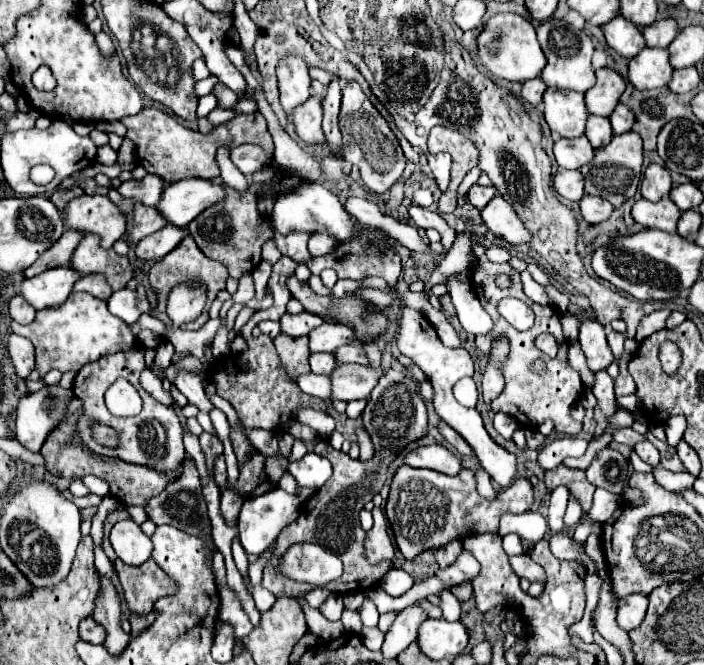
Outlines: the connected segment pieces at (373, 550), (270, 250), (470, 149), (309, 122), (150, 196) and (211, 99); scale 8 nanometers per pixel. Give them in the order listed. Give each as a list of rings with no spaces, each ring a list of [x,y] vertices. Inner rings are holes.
[[[374,508],[372,516],[374,516],[374,526],[372,526],[372,530],[366,532],[364,554],[366,554],[366,560],[370,564],[378,564],[382,560],[394,558],[394,546],[392,546],[388,532],[386,532],[388,522],[386,522],[386,516],[382,514],[382,510]]]
[[[270,238],[268,242],[264,242],[264,246],[262,246],[262,260],[268,260],[268,262],[278,262],[280,260],[280,250],[276,248],[276,244],[274,244],[274,238]]]
[[[434,126],[428,136],[428,150],[430,152],[450,152],[452,166],[456,172],[468,172],[468,168],[478,164],[478,150],[476,146],[456,130]]]
[[[308,98],[304,104],[294,108],[292,122],[296,126],[296,134],[306,144],[324,144],[322,104],[318,98]]]
[[[146,174],[142,180],[128,180],[122,182],[118,192],[126,198],[134,198],[136,202],[144,202],[148,206],[156,206],[164,192],[166,182],[156,174]]]
[[[208,94],[208,96],[202,96],[198,98],[198,116],[204,118],[206,114],[210,114],[214,108],[218,106],[218,100],[214,94]]]

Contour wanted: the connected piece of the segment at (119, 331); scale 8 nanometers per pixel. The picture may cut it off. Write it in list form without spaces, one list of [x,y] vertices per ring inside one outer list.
[[[72,292],[68,300],[58,308],[38,310],[36,320],[32,324],[18,324],[12,320],[12,332],[26,336],[36,348],[36,370],[44,378],[52,368],[60,372],[78,372],[82,366],[98,360],[100,356],[112,352],[124,352],[136,346],[136,338],[130,328],[114,314],[110,314],[108,306],[100,298],[92,298],[86,292]]]

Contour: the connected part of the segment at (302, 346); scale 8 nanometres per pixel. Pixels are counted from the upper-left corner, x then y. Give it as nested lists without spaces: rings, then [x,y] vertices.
[[[278,334],[274,338],[274,346],[280,358],[280,368],[288,372],[290,380],[296,382],[300,374],[310,372],[308,338],[292,338],[288,334]]]

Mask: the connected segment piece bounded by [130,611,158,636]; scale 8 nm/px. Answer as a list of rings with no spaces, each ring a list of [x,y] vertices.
[[[152,611],[150,614],[145,617],[138,616],[138,614],[130,614],[130,624],[132,624],[132,634],[138,636],[144,628],[148,628],[152,622],[156,619],[158,615],[157,612]]]

